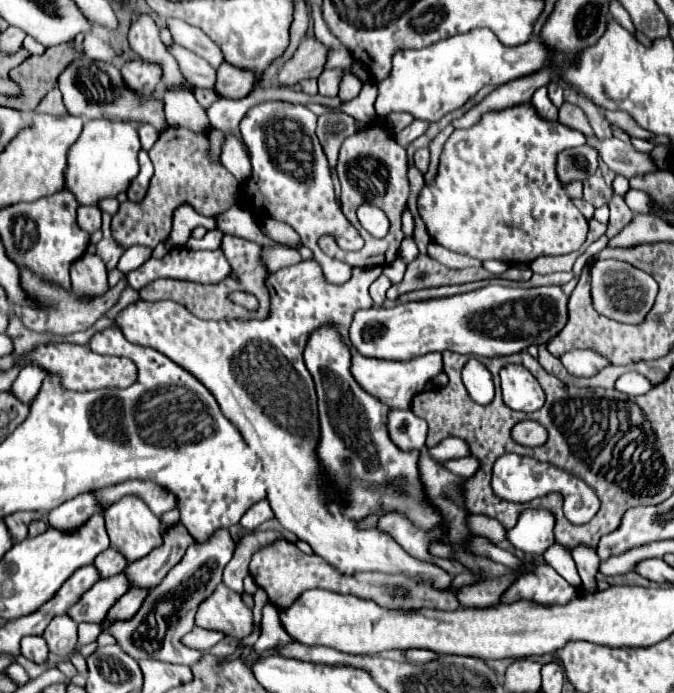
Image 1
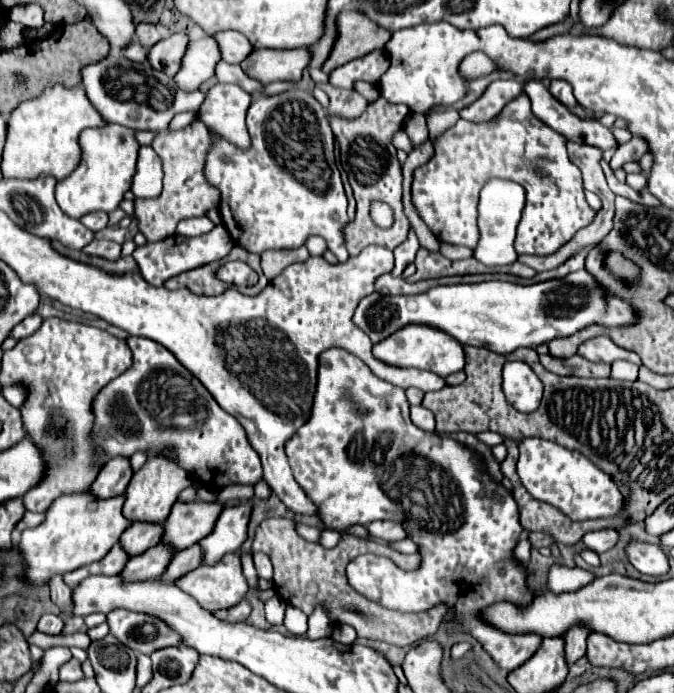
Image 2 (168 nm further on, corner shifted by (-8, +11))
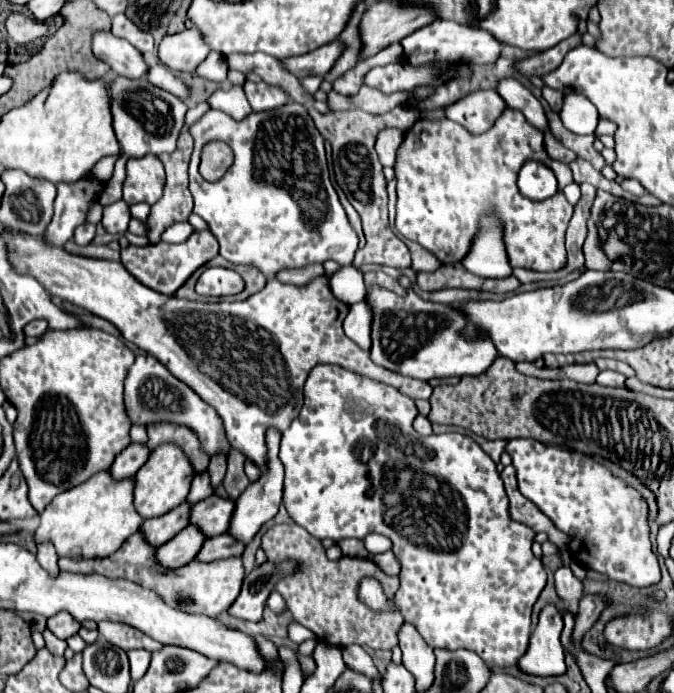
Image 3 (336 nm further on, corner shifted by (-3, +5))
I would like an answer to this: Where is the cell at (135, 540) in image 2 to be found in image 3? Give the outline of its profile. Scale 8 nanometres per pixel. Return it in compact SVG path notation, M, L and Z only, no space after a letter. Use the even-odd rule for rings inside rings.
M181 504L177 510L167 512L165 516L159 518L149 518L143 520L139 532L145 534L145 540L149 542L149 546L161 546L165 542L169 542L175 534L179 534L179 530L183 530L189 522L189 508L191 504Z

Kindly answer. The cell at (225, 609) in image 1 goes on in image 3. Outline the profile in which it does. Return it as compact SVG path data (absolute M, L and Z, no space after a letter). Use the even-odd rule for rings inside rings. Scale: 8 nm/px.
M139 532L129 536L117 552L105 558L95 558L95 560L59 558L59 568L69 570L73 574L101 574L109 578L127 578L149 590L159 592L163 600L173 608L193 612L193 614L205 614L205 616L219 616L221 612L225 612L239 596L239 590L245 578L241 558L225 558L225 560L215 560L215 562L193 560L179 570L163 570L155 562L155 548L149 546Z

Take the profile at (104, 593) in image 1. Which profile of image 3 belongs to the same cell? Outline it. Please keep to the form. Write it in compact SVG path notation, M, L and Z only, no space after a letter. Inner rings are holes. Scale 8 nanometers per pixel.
M187 526L173 540L157 548L157 564L167 570L185 566L185 562L191 562L195 558L203 542L205 536L195 526Z

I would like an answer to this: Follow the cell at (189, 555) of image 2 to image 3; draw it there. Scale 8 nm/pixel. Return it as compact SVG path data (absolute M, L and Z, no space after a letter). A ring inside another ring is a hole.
M227 534L215 536L215 538L207 538L205 546L201 546L201 554L197 554L195 560L199 562L213 562L213 560L221 560L221 558L231 558L231 556L241 556L243 552L243 544L233 540Z

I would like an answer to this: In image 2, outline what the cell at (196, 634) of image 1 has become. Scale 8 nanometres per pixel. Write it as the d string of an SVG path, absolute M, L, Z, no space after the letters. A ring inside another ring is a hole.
M244 598L242 602L238 602L236 606L232 606L232 608L228 608L228 610L218 610L218 612L214 612L214 616L222 618L222 620L246 620L246 618L250 616L250 612L252 612L252 604Z

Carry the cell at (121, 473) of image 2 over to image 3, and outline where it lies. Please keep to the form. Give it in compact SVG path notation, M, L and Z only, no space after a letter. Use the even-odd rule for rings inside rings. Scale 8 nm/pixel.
M129 444L129 446L115 458L115 462L113 462L111 468L109 468L109 474L111 474L115 480L133 478L133 474L145 464L147 456L149 456L147 446Z

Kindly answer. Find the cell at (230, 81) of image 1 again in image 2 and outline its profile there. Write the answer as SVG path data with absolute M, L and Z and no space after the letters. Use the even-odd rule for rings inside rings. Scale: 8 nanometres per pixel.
M310 48L294 50L254 50L240 66L246 74L270 84L276 80L300 80L304 68L312 60Z

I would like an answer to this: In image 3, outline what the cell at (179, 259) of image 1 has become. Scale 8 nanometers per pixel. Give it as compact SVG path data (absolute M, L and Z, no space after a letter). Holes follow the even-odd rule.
M209 230L205 232L193 232L189 236L189 240L181 242L181 244L167 244L167 242L159 242L159 244L147 244L143 248L137 246L129 246L125 250L121 250L121 264L129 270L129 274L133 274L141 284L149 286L151 290L157 290L161 294L175 294L175 290L205 262L209 262L211 258L215 258L219 254L219 246L217 240L213 238L213 234Z

